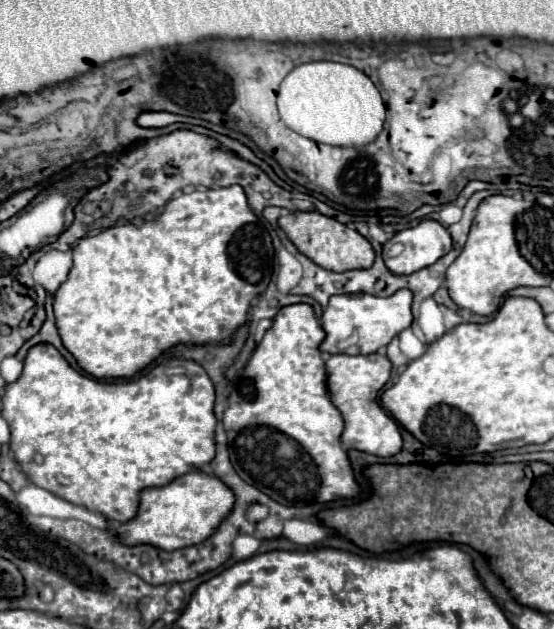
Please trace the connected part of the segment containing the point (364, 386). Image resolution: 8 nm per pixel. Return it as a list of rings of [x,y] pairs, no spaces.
[[[371,353],[371,355],[331,355],[327,359],[327,387],[329,387],[329,397],[333,405],[341,411],[343,421],[345,421],[345,431],[341,435],[341,443],[345,449],[357,449],[363,453],[371,453],[377,457],[393,457],[401,451],[403,439],[399,433],[397,421],[381,407],[379,395],[385,387],[385,383],[391,377],[391,361],[381,355],[381,353]]]

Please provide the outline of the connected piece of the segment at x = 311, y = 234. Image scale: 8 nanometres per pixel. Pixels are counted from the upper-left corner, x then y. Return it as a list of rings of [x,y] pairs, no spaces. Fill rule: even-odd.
[[[293,211],[289,215],[279,217],[279,227],[287,233],[289,241],[313,263],[317,263],[323,269],[343,273],[343,271],[353,271],[353,269],[369,269],[375,261],[373,247],[369,241],[359,235],[355,229],[339,223],[337,219],[325,217],[317,211]]]

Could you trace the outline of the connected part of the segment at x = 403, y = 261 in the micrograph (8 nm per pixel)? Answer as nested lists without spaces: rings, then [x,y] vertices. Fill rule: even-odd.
[[[423,219],[417,227],[395,233],[393,239],[389,239],[383,245],[383,261],[393,275],[411,275],[411,273],[425,269],[425,267],[433,265],[435,261],[439,261],[443,255],[447,255],[451,251],[451,247],[453,247],[453,243],[451,243],[449,231],[433,219]]]

